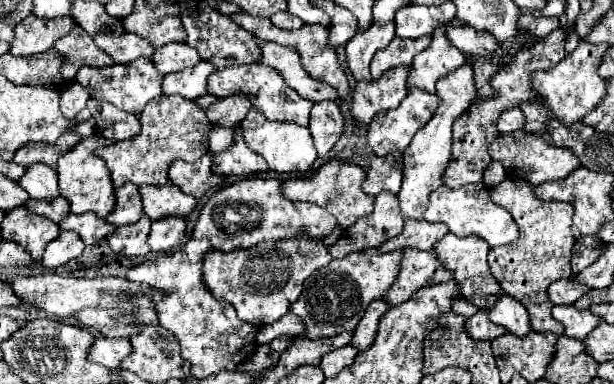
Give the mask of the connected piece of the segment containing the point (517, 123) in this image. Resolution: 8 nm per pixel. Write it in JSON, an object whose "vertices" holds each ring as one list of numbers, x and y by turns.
{"vertices":[[511,108,511,110,501,112,501,116,497,120,499,132,515,132,521,126,523,126,523,112,519,108]]}

